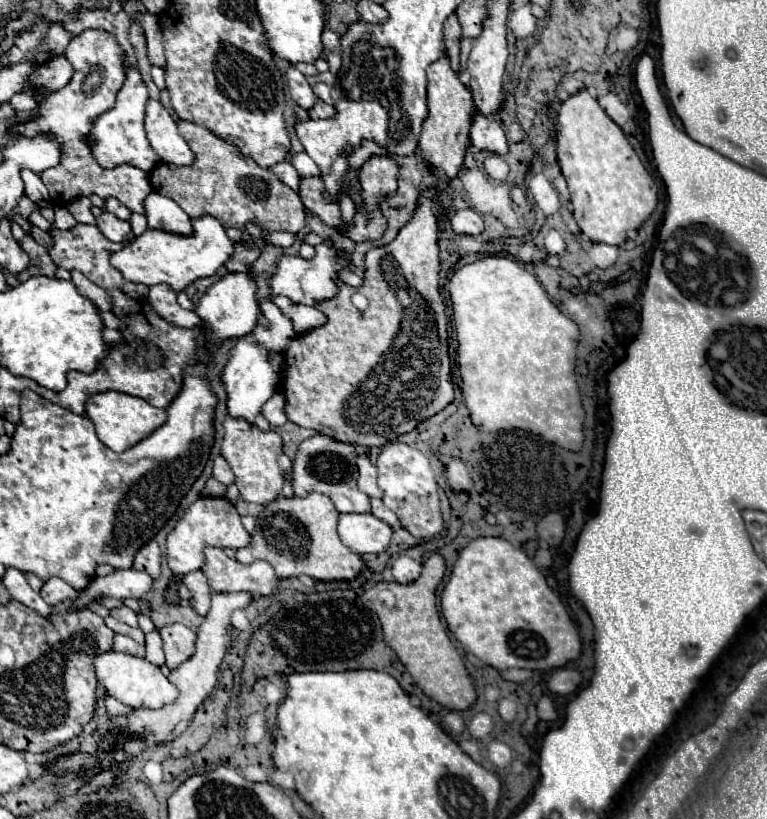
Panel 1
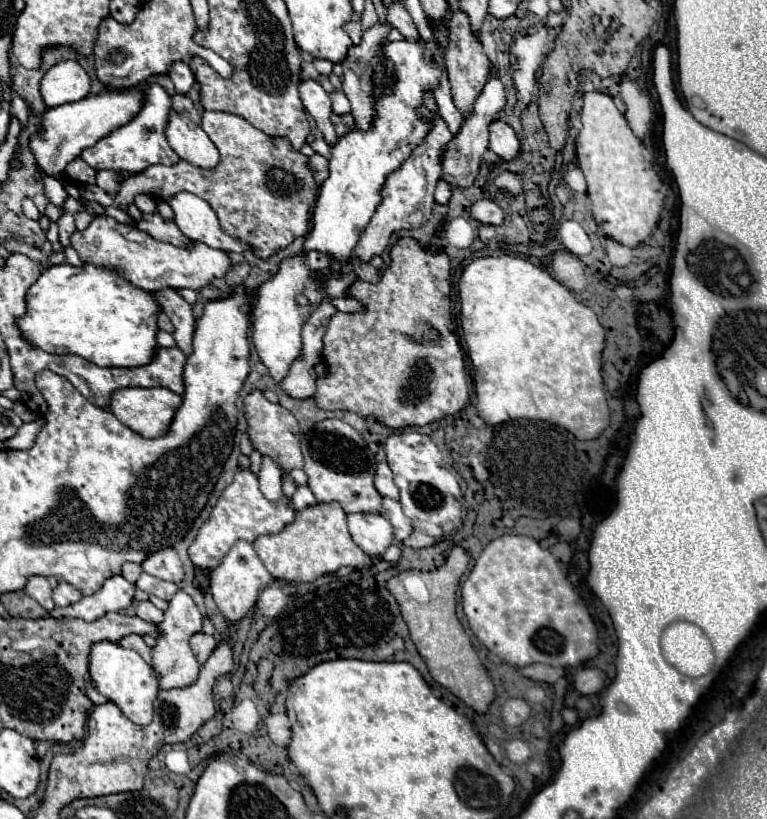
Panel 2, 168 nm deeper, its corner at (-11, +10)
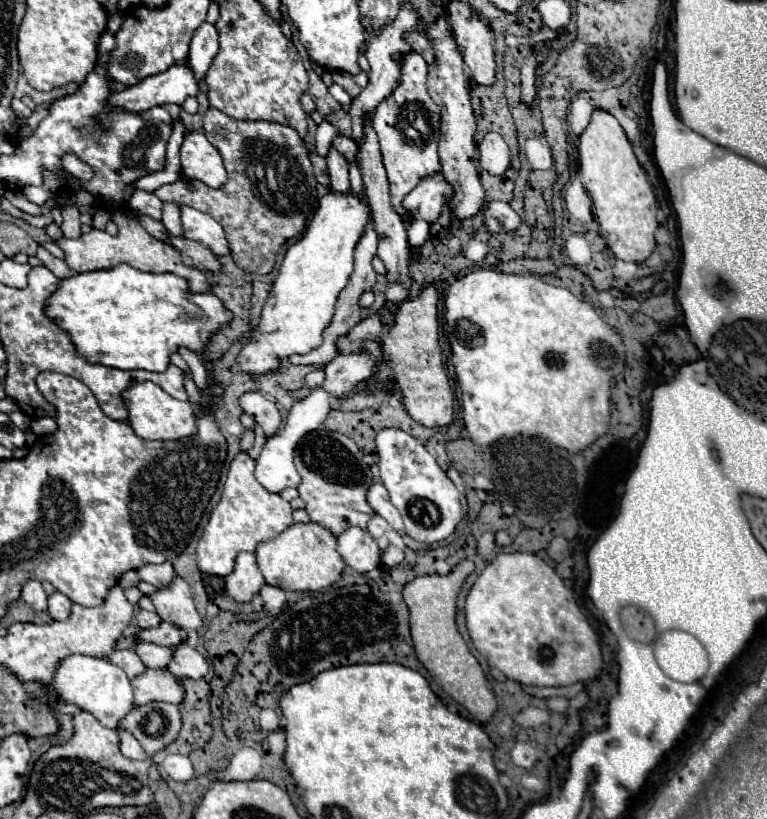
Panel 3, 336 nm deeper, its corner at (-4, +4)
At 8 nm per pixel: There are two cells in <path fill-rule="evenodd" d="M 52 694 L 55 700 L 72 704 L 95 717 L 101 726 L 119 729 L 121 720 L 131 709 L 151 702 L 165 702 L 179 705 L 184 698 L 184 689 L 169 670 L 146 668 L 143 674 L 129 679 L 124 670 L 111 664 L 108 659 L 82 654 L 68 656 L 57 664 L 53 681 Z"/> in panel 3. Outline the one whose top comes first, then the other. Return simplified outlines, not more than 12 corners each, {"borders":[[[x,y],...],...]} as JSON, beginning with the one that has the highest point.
{"borders":[[[104,658],[57,664],[55,700],[119,729],[134,709],[129,677]],[[169,670],[130,679],[133,706],[179,705],[184,689]]]}

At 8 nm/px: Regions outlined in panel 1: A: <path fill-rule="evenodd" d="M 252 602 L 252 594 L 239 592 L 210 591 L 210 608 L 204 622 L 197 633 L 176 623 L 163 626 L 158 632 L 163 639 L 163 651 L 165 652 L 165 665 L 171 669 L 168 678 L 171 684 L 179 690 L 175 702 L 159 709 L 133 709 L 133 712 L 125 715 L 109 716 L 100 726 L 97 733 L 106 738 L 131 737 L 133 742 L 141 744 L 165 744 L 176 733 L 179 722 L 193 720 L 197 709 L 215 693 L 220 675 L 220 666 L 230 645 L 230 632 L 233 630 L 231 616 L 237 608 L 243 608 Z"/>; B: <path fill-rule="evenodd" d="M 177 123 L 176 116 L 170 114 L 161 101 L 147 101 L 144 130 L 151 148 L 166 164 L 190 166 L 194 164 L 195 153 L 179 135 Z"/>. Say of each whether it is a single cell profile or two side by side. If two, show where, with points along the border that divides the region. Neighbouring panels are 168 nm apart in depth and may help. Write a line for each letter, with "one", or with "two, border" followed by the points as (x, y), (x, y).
A: two, border (196, 633), (194, 652), (185, 661), (171, 670)
B: one

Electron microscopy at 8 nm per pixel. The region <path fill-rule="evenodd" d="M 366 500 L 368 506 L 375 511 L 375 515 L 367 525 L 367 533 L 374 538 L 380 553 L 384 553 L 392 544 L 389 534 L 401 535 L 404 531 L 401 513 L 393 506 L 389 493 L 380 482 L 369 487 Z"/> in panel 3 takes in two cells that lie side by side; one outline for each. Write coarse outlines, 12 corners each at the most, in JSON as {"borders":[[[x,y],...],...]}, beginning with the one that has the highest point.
{"borders":[[[382,483],[369,487],[368,506],[401,535],[404,523]],[[375,514],[367,525],[380,553],[384,553],[395,534],[383,518]]]}

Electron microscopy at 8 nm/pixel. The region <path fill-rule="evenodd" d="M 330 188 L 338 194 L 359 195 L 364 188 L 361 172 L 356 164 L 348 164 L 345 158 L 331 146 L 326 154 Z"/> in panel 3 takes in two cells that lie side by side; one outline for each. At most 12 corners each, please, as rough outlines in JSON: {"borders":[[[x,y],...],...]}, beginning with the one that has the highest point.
{"borders":[[[333,145],[326,154],[331,190],[352,194],[348,162]],[[356,164],[349,166],[351,192],[359,195],[364,188],[361,172]]]}

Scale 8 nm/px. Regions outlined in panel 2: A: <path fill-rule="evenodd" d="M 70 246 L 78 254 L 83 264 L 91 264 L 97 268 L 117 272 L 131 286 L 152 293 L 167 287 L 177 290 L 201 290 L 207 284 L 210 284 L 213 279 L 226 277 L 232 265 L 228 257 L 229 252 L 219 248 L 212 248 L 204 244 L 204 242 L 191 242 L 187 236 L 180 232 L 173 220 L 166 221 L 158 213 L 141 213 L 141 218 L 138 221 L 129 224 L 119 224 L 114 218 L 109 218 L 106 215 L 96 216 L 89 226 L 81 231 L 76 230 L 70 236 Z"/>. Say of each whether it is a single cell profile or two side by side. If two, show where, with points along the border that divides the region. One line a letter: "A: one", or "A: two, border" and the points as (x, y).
A: two, border (133, 223), (141, 231), (161, 241), (181, 246), (190, 246), (192, 242)

